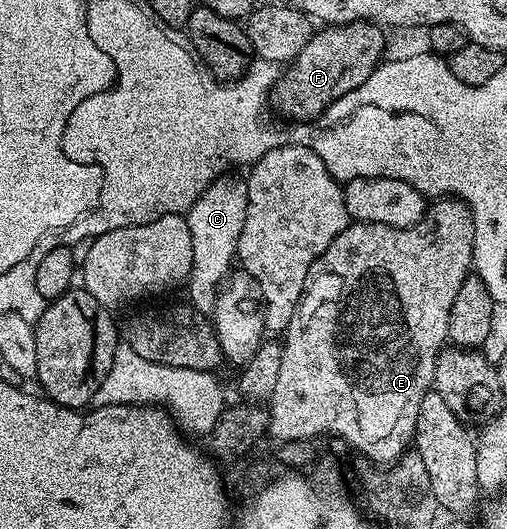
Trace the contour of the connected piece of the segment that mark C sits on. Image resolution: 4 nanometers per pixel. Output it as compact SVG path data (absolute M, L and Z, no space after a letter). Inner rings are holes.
M220 176L205 188L205 192L191 205L185 217L189 224L189 236L193 240L193 264L191 265L190 305L196 310L211 312L215 309L215 295L222 283L232 273L237 258L241 228L245 228L245 212L249 208L249 192L246 181L240 178Z

